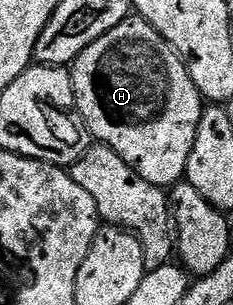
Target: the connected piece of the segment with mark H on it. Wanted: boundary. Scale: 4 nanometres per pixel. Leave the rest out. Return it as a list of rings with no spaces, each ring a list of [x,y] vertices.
[[[131,17],[124,20],[120,25],[116,25],[116,29],[108,29],[108,33],[104,33],[104,37],[92,41],[92,45],[88,45],[88,49],[84,49],[84,53],[76,56],[70,76],[74,82],[74,103],[86,123],[87,131],[101,146],[111,147],[133,171],[140,173],[140,177],[144,177],[144,181],[148,181],[152,185],[169,189],[175,183],[183,182],[188,157],[192,153],[192,145],[196,141],[196,129],[200,129],[200,117],[204,110],[204,100],[202,94],[196,89],[196,85],[178,52],[164,41],[164,37],[160,37],[160,33],[156,33],[156,29],[152,29],[152,25],[148,25],[146,20],[141,17]]]

